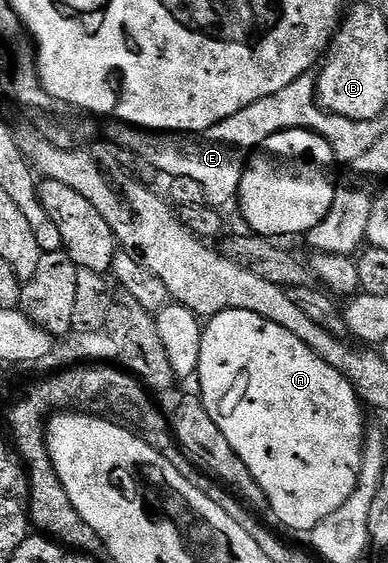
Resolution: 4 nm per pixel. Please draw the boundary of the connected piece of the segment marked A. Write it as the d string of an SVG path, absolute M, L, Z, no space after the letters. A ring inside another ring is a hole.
M252 311L220 312L205 323L197 378L196 390L204 408L208 408L208 416L216 420L236 456L248 464L248 472L260 484L269 509L274 509L275 516L288 529L314 530L352 496L362 463L364 403L340 372L320 360L287 328Z

